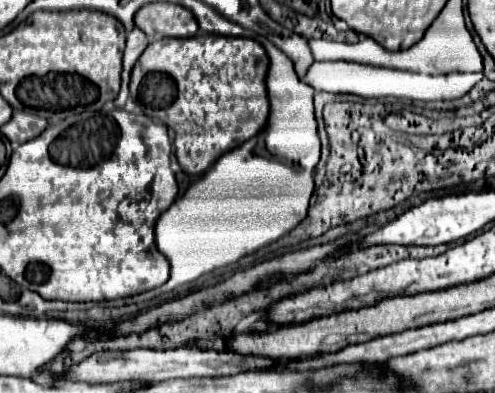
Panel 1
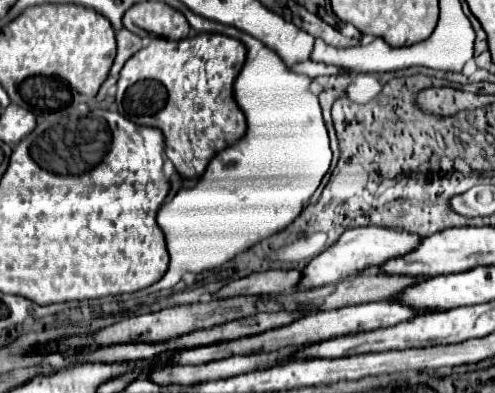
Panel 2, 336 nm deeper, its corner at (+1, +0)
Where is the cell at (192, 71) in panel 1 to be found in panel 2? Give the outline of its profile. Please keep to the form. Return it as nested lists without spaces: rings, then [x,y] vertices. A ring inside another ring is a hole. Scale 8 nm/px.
[[[195,34],[195,36],[189,36],[189,38],[177,40],[177,42],[165,40],[165,38],[153,38],[147,48],[141,48],[137,54],[133,54],[133,58],[129,58],[129,60],[125,62],[125,66],[123,66],[121,74],[119,74],[119,82],[117,82],[117,96],[115,96],[117,110],[119,110],[121,116],[129,118],[131,122],[135,122],[135,124],[139,124],[139,126],[159,128],[159,130],[163,132],[163,136],[165,136],[165,154],[167,154],[167,158],[173,162],[175,170],[177,170],[183,178],[199,178],[199,176],[205,172],[207,164],[211,162],[211,158],[213,158],[215,154],[219,154],[221,150],[225,150],[227,146],[231,146],[233,142],[237,142],[239,138],[245,136],[247,122],[245,122],[243,112],[239,110],[239,106],[237,106],[235,100],[233,100],[233,82],[235,82],[237,74],[241,72],[241,68],[243,68],[243,64],[245,64],[245,54],[247,54],[247,50],[245,50],[245,46],[243,46],[239,40],[229,38],[229,36],[223,36],[223,34]]]

